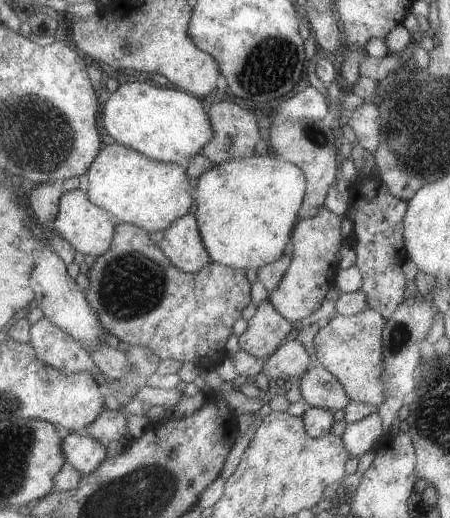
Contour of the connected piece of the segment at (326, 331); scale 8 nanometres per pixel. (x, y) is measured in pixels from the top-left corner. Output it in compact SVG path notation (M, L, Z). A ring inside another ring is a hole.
M371 307L353 316L334 315L314 338L316 364L329 369L352 400L380 407L385 401L384 330L387 320Z

